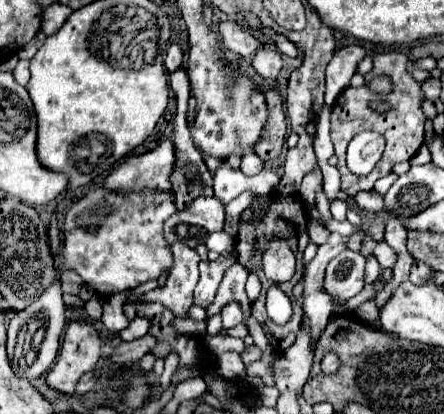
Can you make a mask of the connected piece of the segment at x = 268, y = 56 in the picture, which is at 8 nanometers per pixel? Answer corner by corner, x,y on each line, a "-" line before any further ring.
259,49
253,57
253,67
261,77
265,77
269,81
275,81
279,71
283,69
283,57
281,57
279,51

